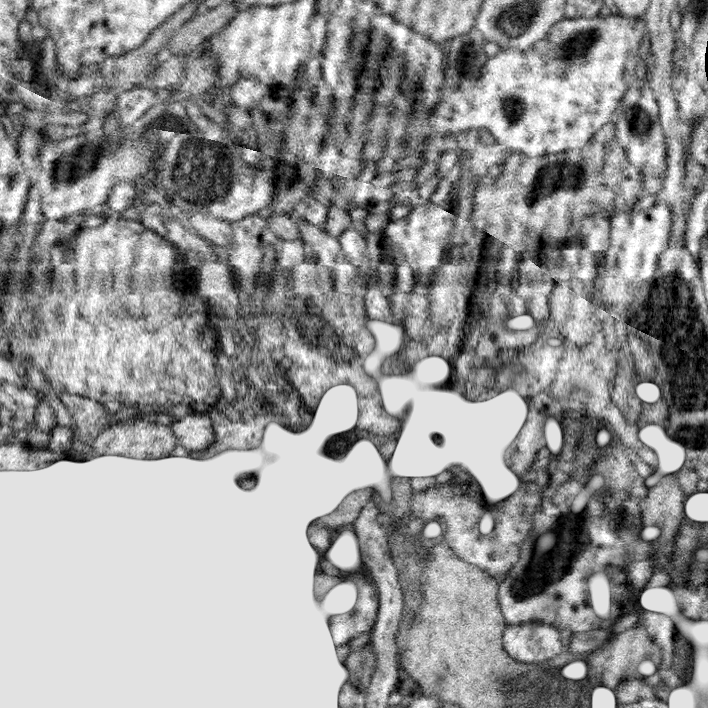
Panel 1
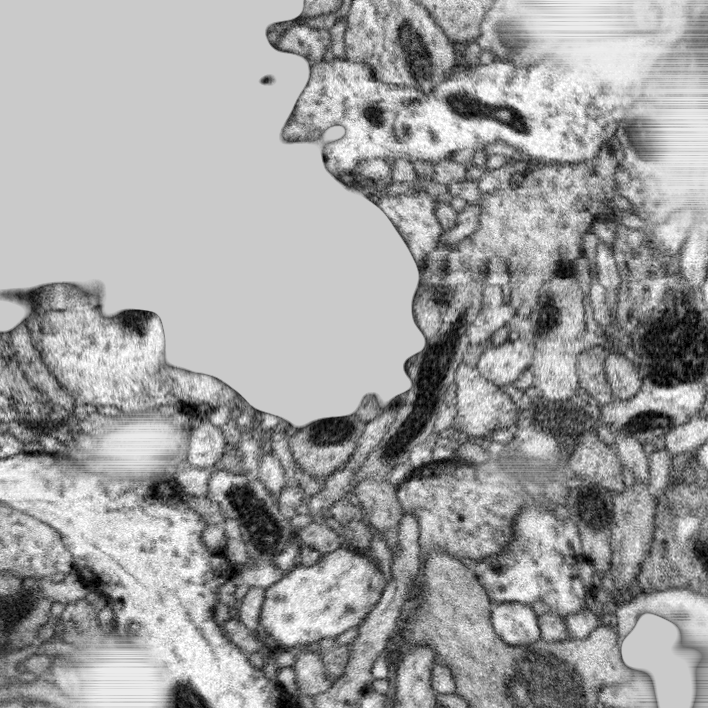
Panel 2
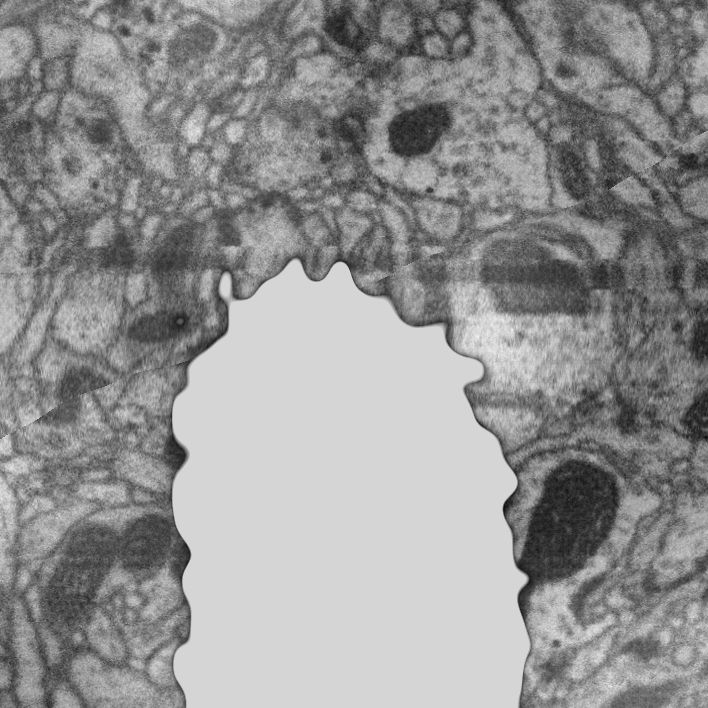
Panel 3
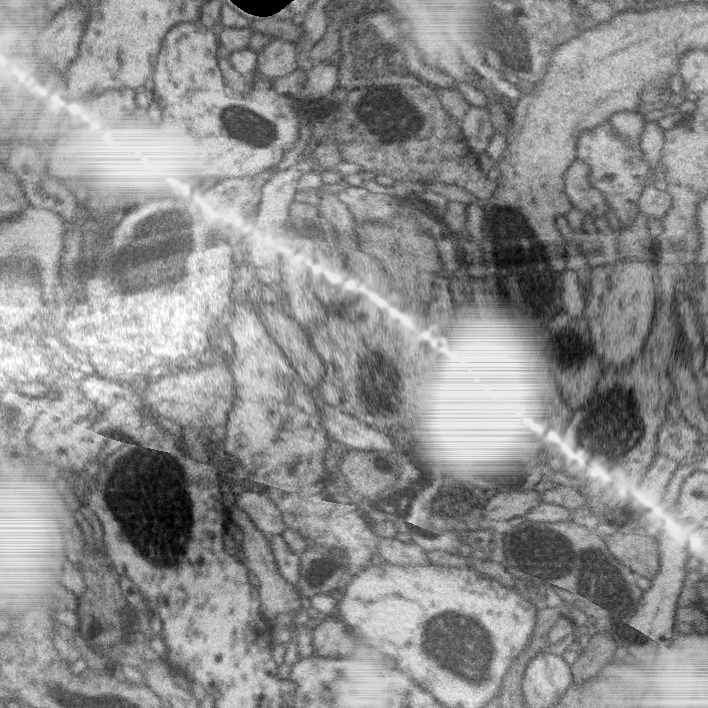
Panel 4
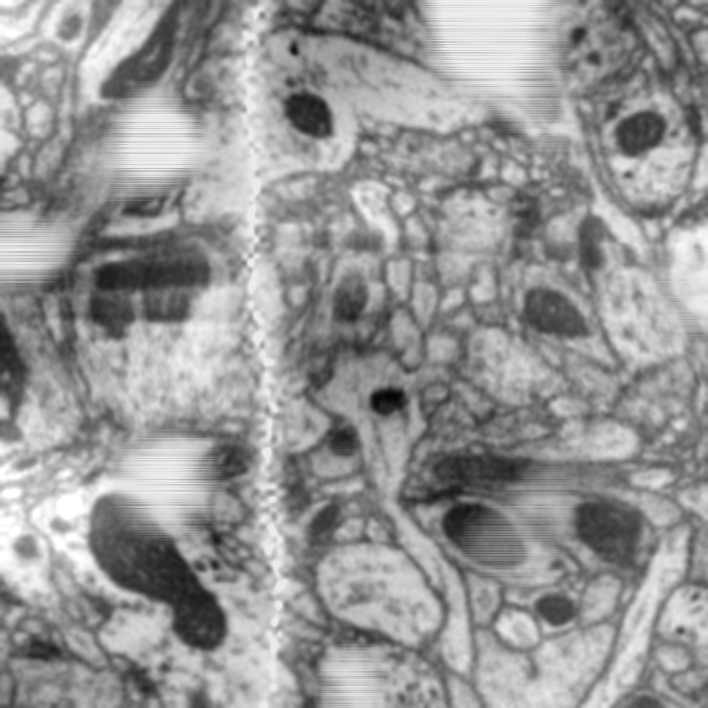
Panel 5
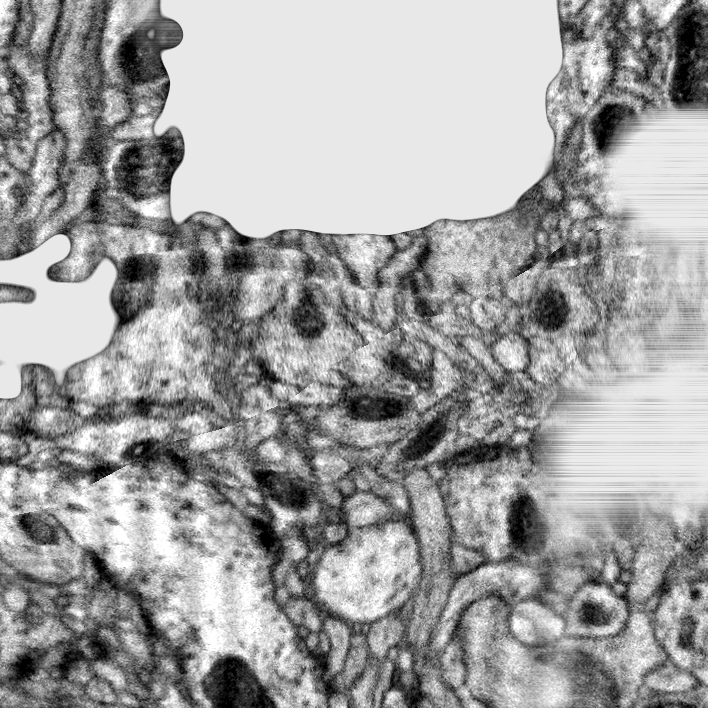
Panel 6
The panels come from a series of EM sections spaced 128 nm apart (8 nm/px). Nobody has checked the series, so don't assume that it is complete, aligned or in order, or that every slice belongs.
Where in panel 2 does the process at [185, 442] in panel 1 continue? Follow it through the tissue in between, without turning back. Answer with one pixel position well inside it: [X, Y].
[207, 446]

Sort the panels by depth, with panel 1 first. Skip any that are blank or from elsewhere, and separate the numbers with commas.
1, 2, 6, 5, 3, 4

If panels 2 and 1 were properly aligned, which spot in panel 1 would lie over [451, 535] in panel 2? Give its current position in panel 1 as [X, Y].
[473, 560]

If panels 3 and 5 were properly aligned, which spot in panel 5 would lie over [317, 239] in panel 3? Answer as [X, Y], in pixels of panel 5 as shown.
[417, 226]

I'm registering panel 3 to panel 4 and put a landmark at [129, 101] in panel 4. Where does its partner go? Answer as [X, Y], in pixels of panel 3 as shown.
[568, 111]

